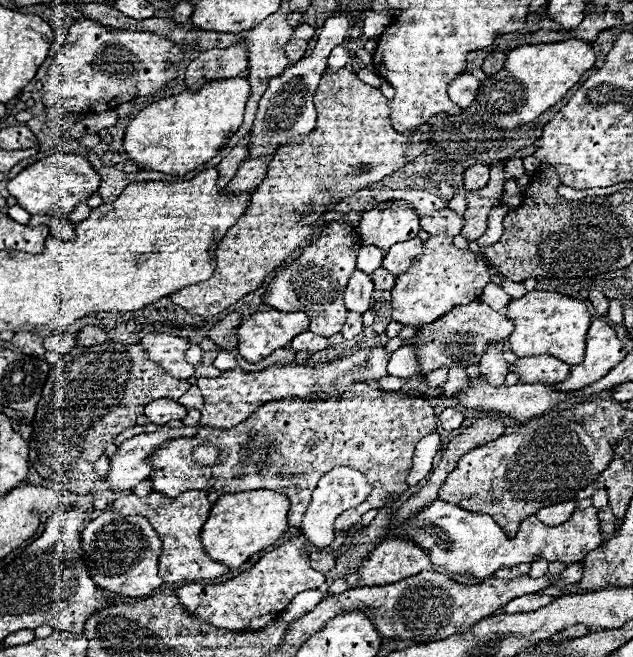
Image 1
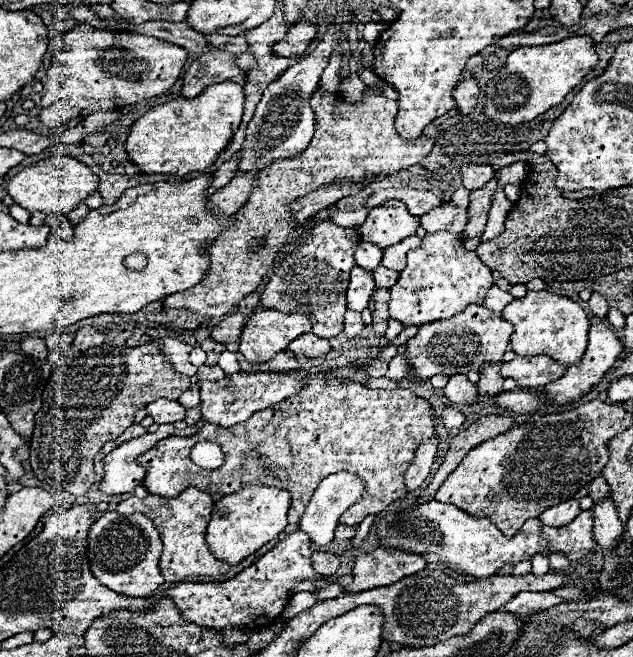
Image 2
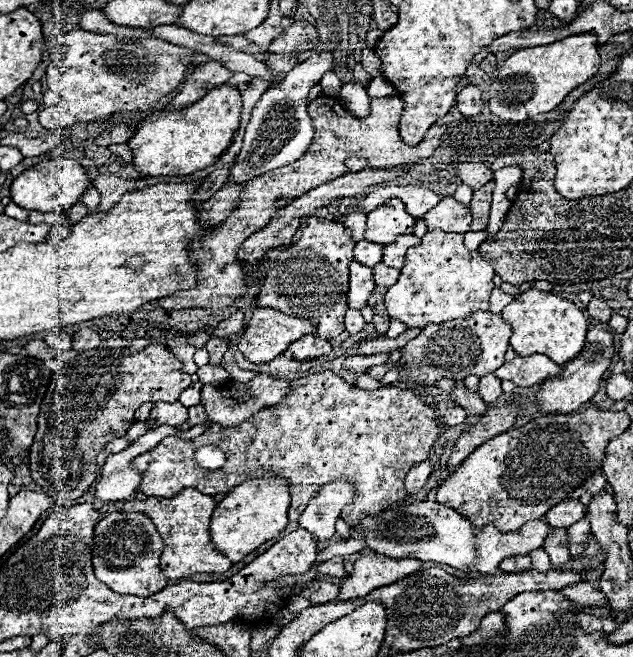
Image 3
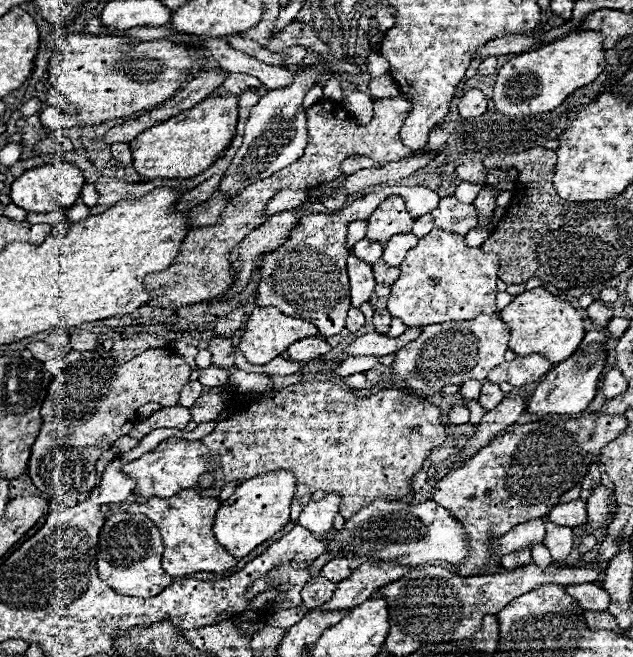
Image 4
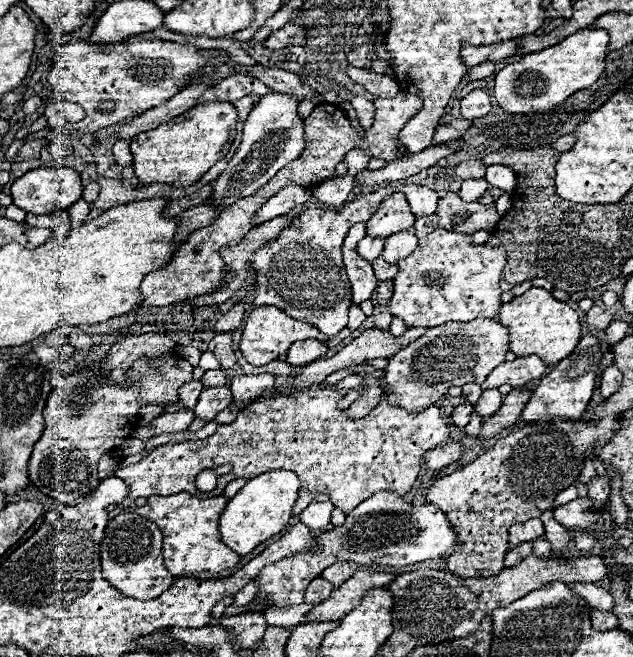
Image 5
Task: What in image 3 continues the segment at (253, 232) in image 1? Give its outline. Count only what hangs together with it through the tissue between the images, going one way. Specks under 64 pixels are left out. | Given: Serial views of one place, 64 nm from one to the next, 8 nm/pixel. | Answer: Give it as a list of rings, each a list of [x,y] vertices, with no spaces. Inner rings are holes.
[[[324,94],[322,98],[316,98],[308,106],[308,112],[316,112],[316,134],[306,154],[294,164],[276,168],[264,176],[250,180],[244,186],[244,192],[240,194],[236,210],[222,224],[212,226],[210,230],[202,232],[196,240],[192,240],[192,244],[188,244],[190,260],[196,264],[196,284],[188,290],[178,290],[172,296],[160,298],[158,304],[168,310],[198,308],[198,306],[214,310],[214,312],[226,310],[238,296],[246,292],[246,286],[250,286],[254,280],[252,276],[246,276],[240,262],[236,260],[236,250],[240,248],[242,240],[246,240],[250,234],[258,232],[270,222],[272,214],[278,210],[274,206],[278,198],[282,196],[298,198],[304,192],[324,182],[344,176],[346,158],[362,156],[362,158],[368,158],[370,168],[392,168],[392,166],[422,162],[424,158],[434,156],[436,150],[444,148],[444,122],[440,120],[434,126],[430,126],[426,138],[418,146],[406,146],[398,136],[398,122],[400,122],[402,110],[404,110],[404,102],[398,96],[396,98],[372,98],[370,116],[360,120],[352,112],[344,110],[340,100],[324,96]]]

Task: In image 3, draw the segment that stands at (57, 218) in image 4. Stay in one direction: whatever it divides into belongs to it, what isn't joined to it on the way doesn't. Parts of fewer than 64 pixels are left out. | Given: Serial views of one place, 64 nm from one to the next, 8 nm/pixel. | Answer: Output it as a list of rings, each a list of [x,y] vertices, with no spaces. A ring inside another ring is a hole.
[[[32,210],[32,224],[40,224],[40,222],[48,222],[50,228],[52,228],[52,234],[54,236],[68,236],[70,234],[70,220],[66,218],[64,212],[48,212],[48,214],[42,214],[42,212],[34,212]]]

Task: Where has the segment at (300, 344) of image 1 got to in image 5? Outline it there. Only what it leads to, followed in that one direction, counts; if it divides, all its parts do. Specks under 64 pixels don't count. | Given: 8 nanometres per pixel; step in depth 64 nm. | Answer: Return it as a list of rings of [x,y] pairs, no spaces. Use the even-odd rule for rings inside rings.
[[[300,340],[298,344],[292,344],[286,352],[286,362],[292,366],[304,366],[312,360],[318,360],[326,354],[326,346],[320,340]]]

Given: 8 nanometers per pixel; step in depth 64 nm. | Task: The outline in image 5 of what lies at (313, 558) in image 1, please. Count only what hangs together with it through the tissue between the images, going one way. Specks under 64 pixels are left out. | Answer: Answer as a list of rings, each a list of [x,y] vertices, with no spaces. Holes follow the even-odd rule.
[[[338,562],[338,564],[330,566],[330,568],[326,568],[326,570],[322,572],[322,578],[328,580],[330,584],[334,584],[334,586],[340,586],[340,584],[344,584],[352,574],[354,574],[354,570],[350,568],[348,562]]]

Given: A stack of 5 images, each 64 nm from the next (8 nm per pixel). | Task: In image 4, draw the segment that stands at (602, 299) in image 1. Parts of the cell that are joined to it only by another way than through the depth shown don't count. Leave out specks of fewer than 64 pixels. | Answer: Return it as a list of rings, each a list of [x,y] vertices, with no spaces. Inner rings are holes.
[[[594,300],[594,302],[586,308],[586,314],[588,314],[588,318],[592,320],[592,324],[598,326],[598,328],[606,328],[608,322],[614,318],[614,310],[608,308],[608,306],[604,306],[600,300]]]

